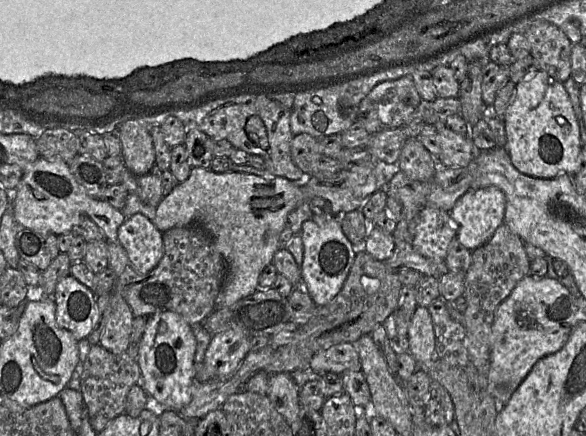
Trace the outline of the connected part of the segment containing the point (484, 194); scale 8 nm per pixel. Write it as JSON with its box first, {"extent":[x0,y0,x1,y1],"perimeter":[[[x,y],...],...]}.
{"extent":[449,186,506,252],"perimeter":[[[488,186],[468,190],[449,213],[456,238],[471,252],[479,248],[504,223],[505,209],[506,197],[501,189]]]}

